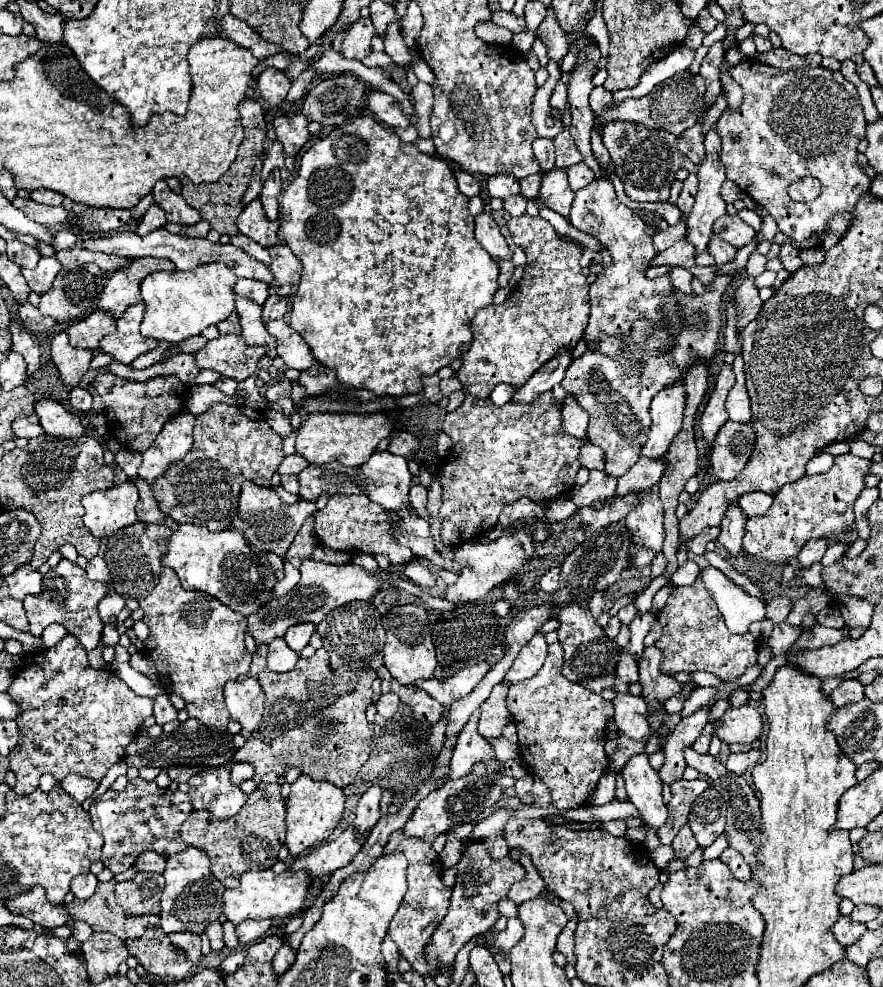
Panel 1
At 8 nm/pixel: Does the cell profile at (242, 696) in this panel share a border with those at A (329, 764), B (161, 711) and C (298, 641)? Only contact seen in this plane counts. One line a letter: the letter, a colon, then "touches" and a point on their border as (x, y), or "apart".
A: touches (264, 703)
B: apart
C: apart

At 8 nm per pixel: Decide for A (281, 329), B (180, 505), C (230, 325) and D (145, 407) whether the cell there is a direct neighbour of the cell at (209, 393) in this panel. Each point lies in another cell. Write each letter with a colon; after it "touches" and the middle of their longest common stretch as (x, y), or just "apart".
A: apart
B: touches (205, 411)
C: apart
D: touches (187, 397)

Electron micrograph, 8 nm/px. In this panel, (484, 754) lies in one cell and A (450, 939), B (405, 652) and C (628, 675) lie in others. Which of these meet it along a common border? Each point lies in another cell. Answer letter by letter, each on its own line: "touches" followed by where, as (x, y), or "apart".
A: apart
B: apart
C: apart

